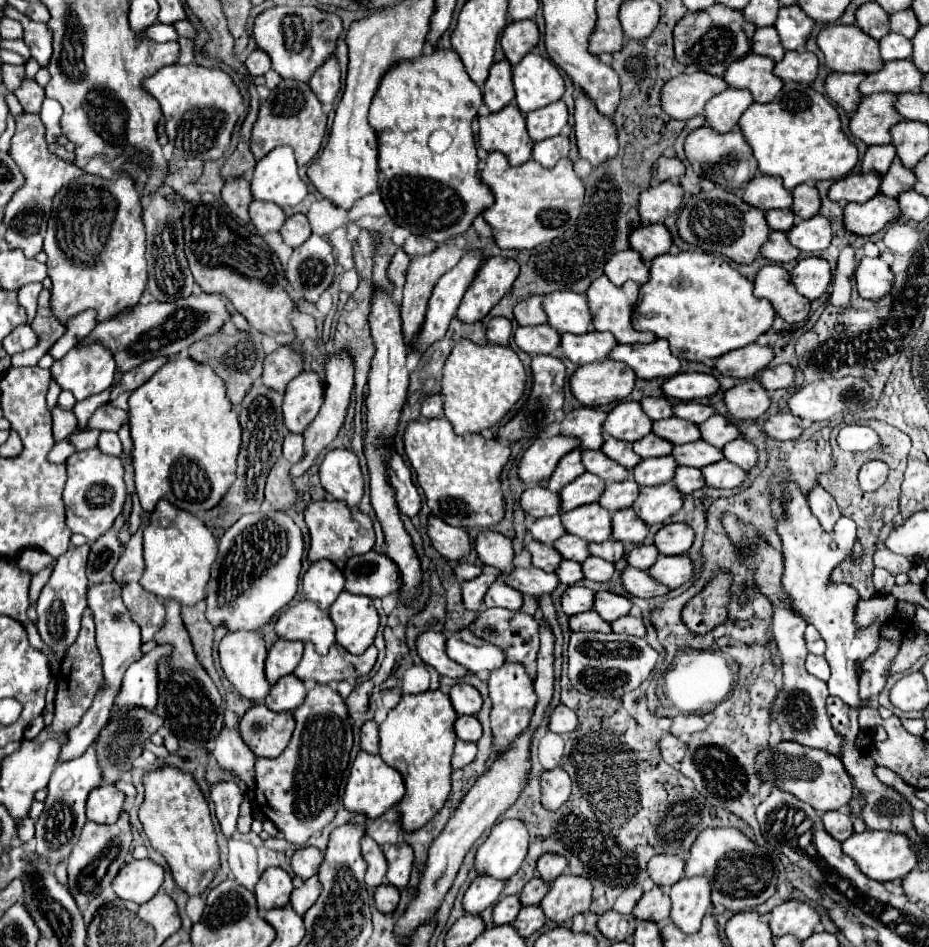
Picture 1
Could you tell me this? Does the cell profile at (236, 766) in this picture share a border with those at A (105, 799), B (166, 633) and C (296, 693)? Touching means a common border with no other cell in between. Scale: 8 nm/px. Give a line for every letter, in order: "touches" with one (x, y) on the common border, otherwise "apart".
A: apart
B: touches (216, 738)
C: apart

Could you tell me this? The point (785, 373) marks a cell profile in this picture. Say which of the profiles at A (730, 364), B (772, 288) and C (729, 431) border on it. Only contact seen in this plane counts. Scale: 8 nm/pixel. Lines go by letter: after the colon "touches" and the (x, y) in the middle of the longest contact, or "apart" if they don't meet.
A: touches (761, 370)
B: apart
C: apart

